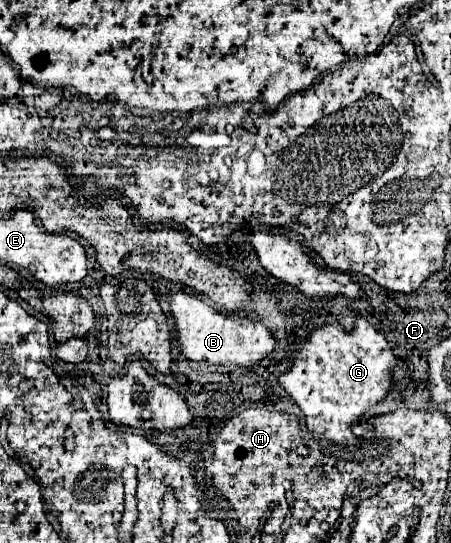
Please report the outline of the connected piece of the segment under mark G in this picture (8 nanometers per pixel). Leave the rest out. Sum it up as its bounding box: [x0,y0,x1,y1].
[280,317,396,451]

